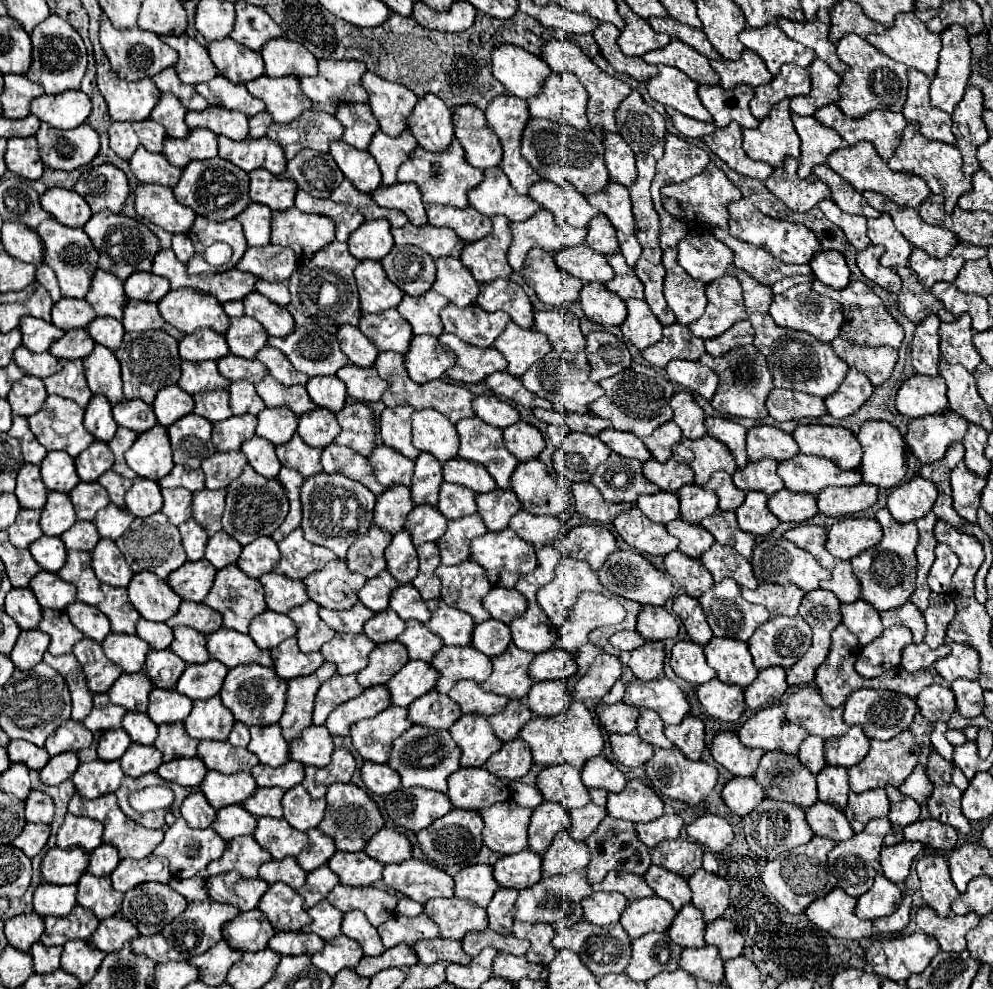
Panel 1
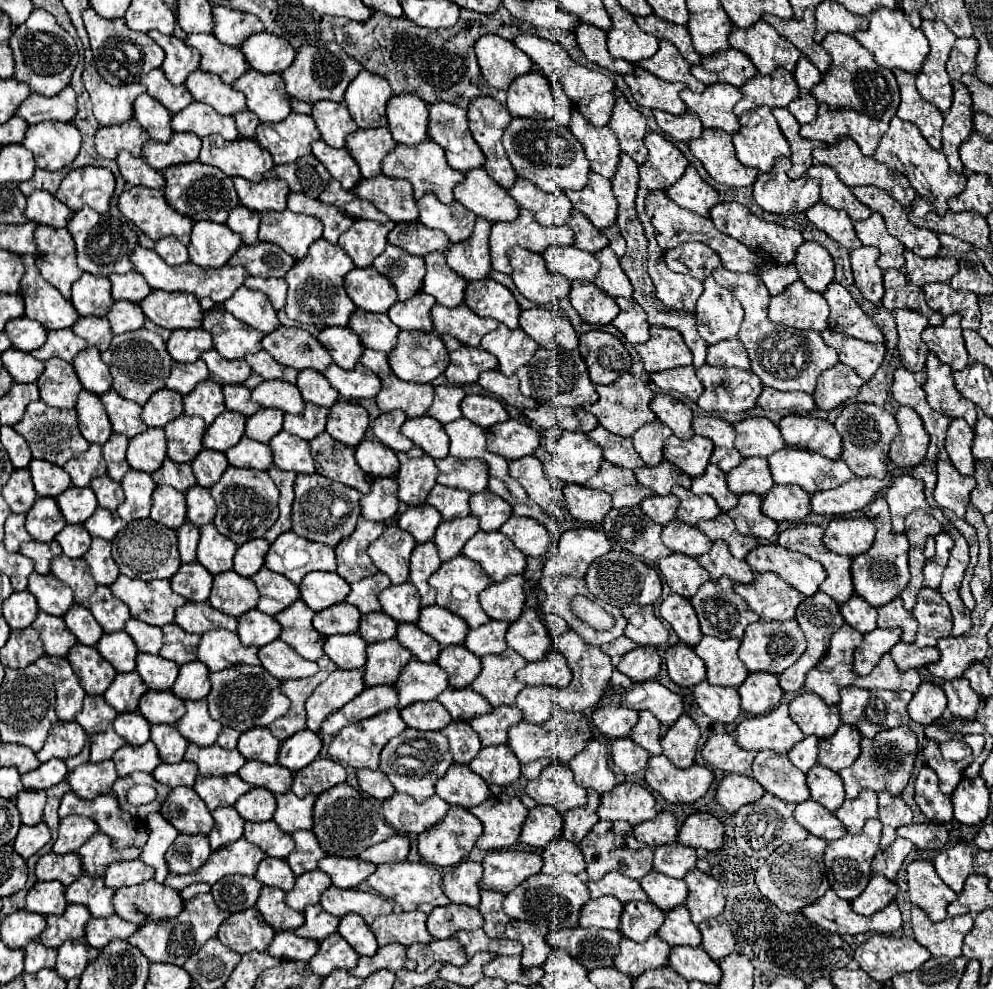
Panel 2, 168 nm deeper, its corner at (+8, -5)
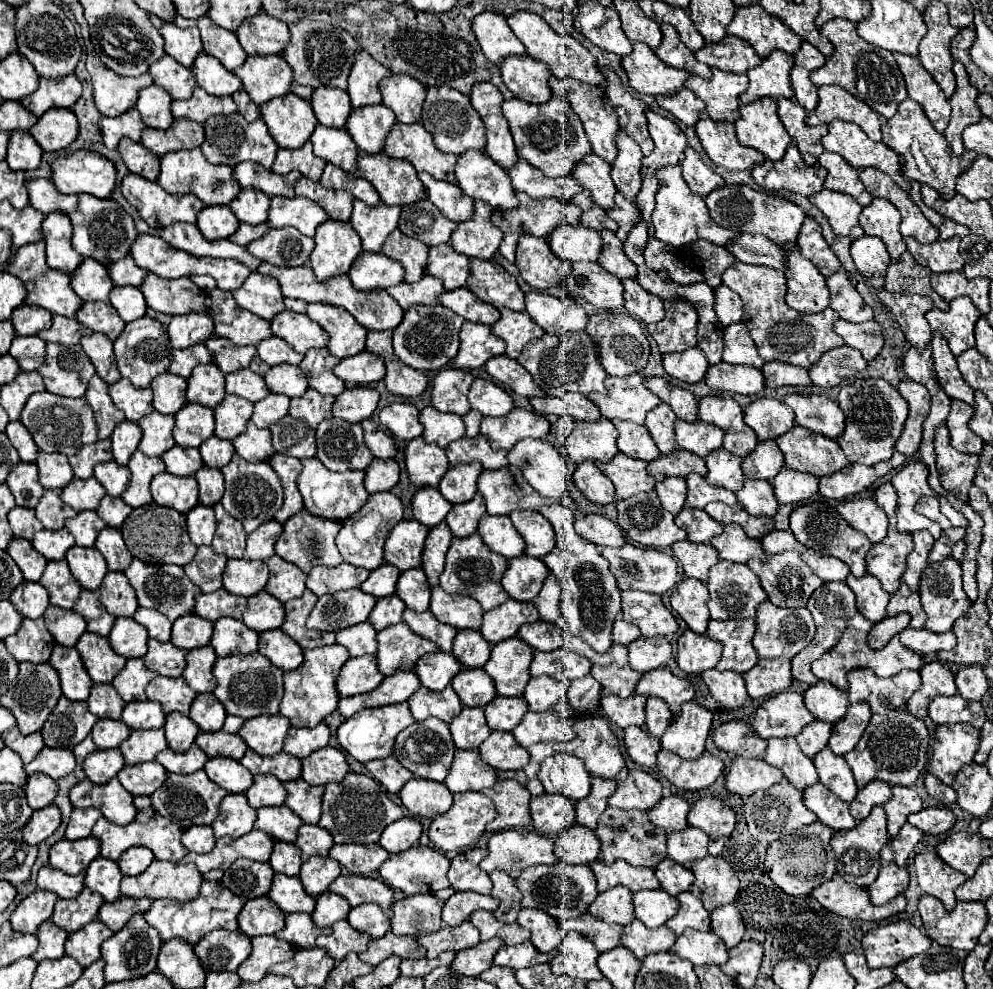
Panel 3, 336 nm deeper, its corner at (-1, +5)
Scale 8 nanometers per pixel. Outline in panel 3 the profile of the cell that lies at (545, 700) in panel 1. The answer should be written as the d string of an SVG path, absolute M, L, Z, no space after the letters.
M545 675L537 676L529 680L523 696L529 702L529 710L545 712L567 692L567 688L569 688L569 682Z

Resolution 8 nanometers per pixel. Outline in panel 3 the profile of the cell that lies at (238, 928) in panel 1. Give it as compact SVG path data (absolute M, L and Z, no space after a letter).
M269 896L249 900L239 914L239 930L253 936L277 934L285 926L285 914Z

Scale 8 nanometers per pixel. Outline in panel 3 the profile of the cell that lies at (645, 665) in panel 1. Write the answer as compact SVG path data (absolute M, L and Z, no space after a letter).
M665 636L637 638L629 644L629 664L637 672L649 672L661 668L671 660L671 644Z

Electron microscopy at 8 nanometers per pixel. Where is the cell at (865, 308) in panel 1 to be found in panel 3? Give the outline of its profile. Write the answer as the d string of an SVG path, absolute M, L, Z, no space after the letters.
M839 268L835 274L827 278L829 288L829 306L839 314L841 320L847 322L867 322L873 320L871 308L863 302L859 292L853 288L853 284L847 278L847 272Z

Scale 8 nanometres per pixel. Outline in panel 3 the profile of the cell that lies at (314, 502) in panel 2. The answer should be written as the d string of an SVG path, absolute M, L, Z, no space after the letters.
M307 458L303 462L303 472L297 478L297 488L303 496L305 508L311 514L319 514L323 518L343 522L347 516L355 514L367 500L367 490L363 486L363 472L361 470L347 470L347 472L331 472L327 470L317 458Z

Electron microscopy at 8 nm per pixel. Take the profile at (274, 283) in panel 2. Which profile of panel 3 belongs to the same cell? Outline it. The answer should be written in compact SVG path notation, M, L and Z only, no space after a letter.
M261 264L259 270L265 276L273 276L279 284L281 290L287 298L297 298L297 300L305 300L305 302L323 302L323 304L331 304L331 306L339 306L343 310L347 310L355 320L359 320L361 326L365 326L367 330L393 330L399 326L401 318L403 318L403 310L401 306L385 292L385 290L371 290L371 292L359 292L351 286L351 280L347 274L329 278L327 282L317 282L313 270L309 266L301 266L301 268L279 268L273 264Z

